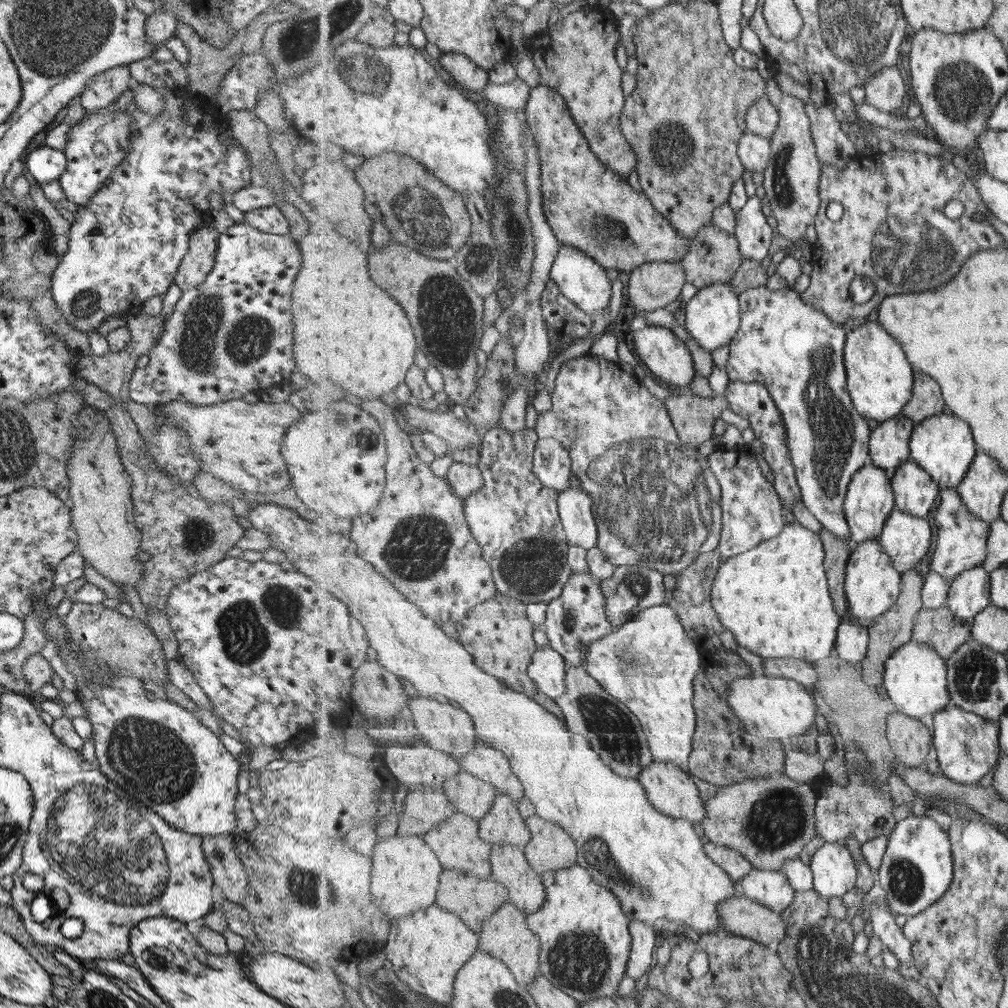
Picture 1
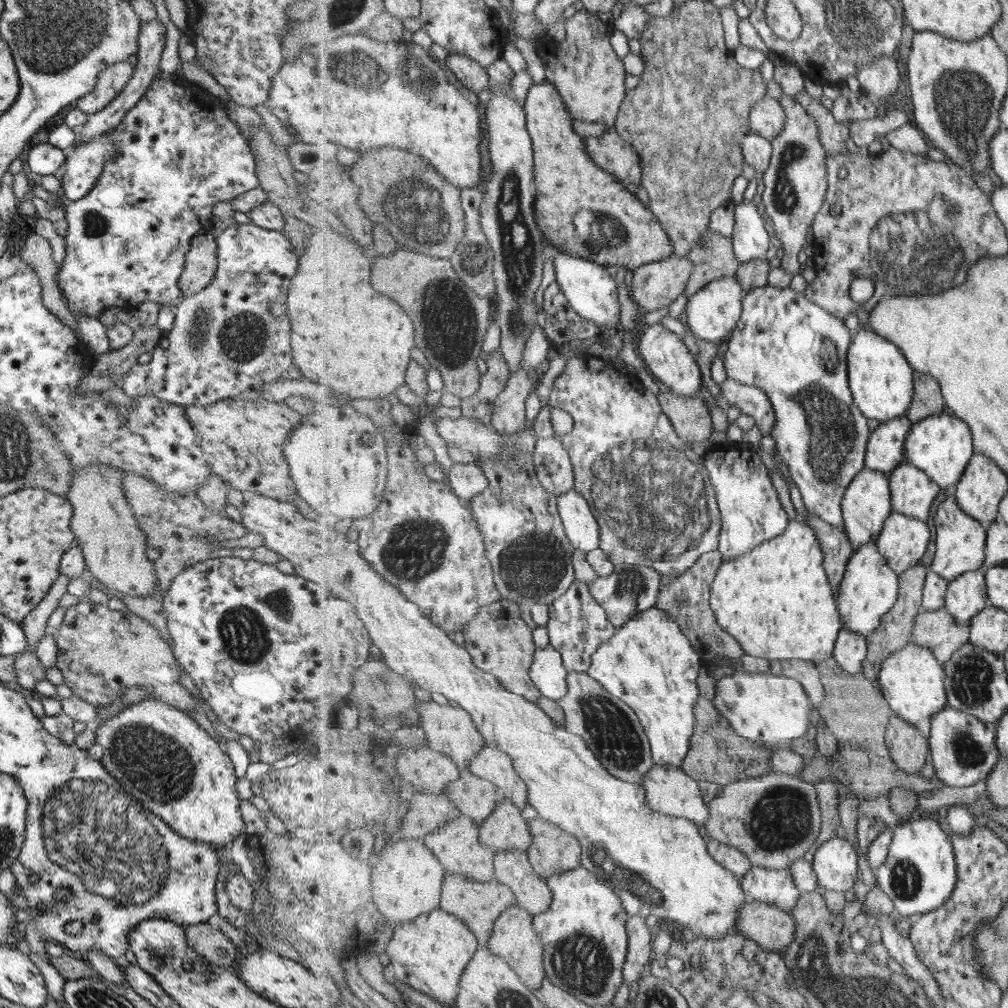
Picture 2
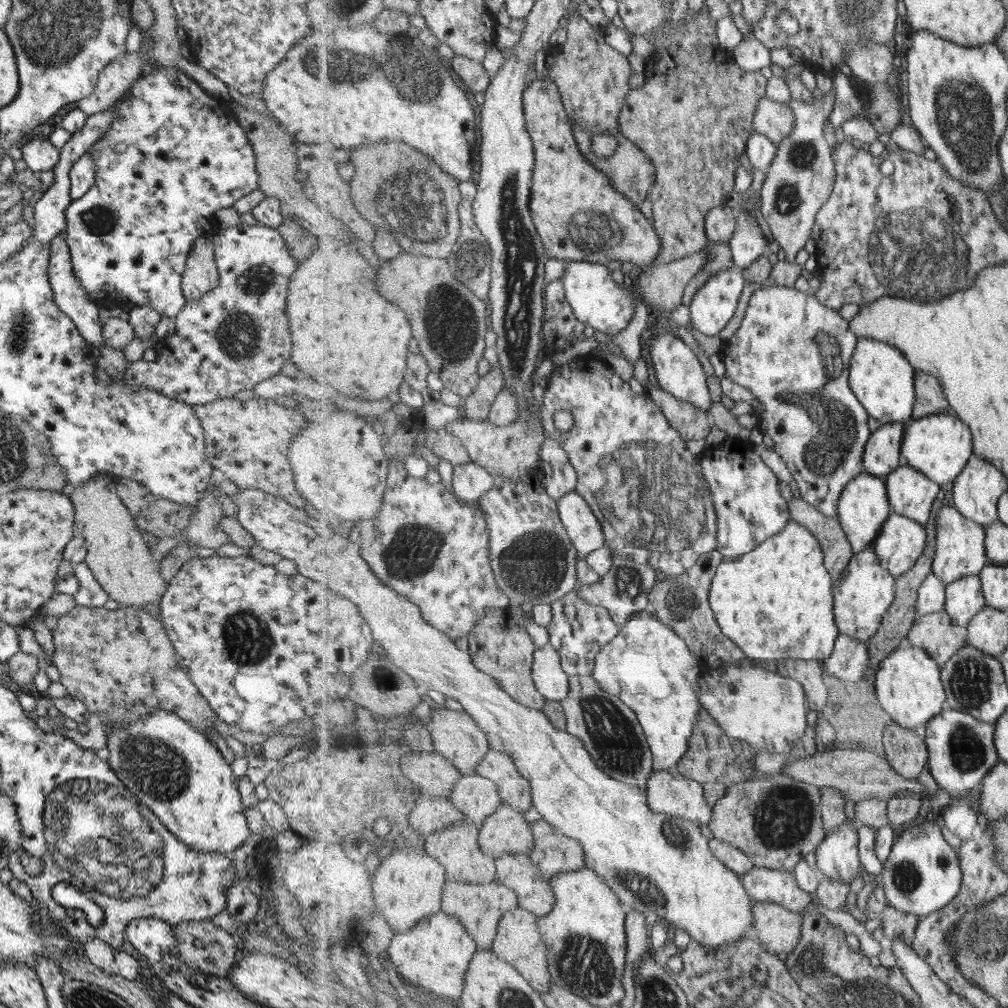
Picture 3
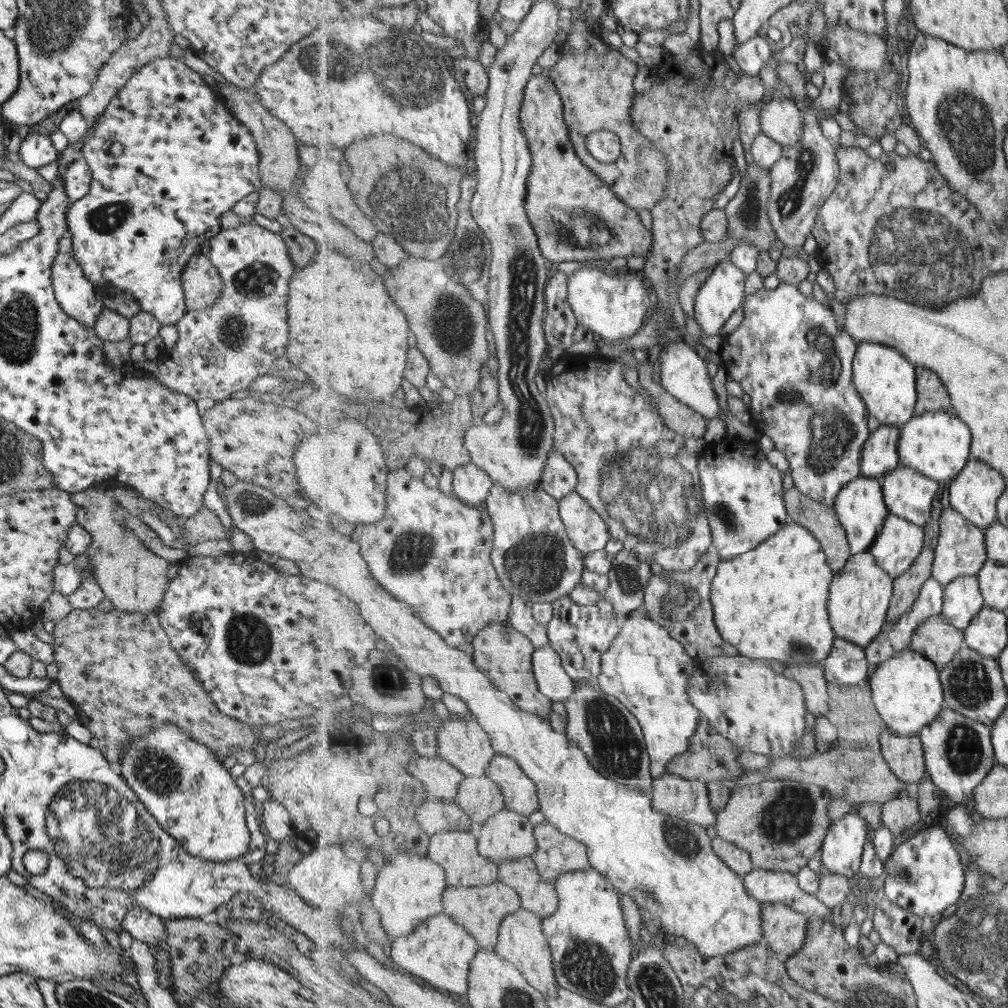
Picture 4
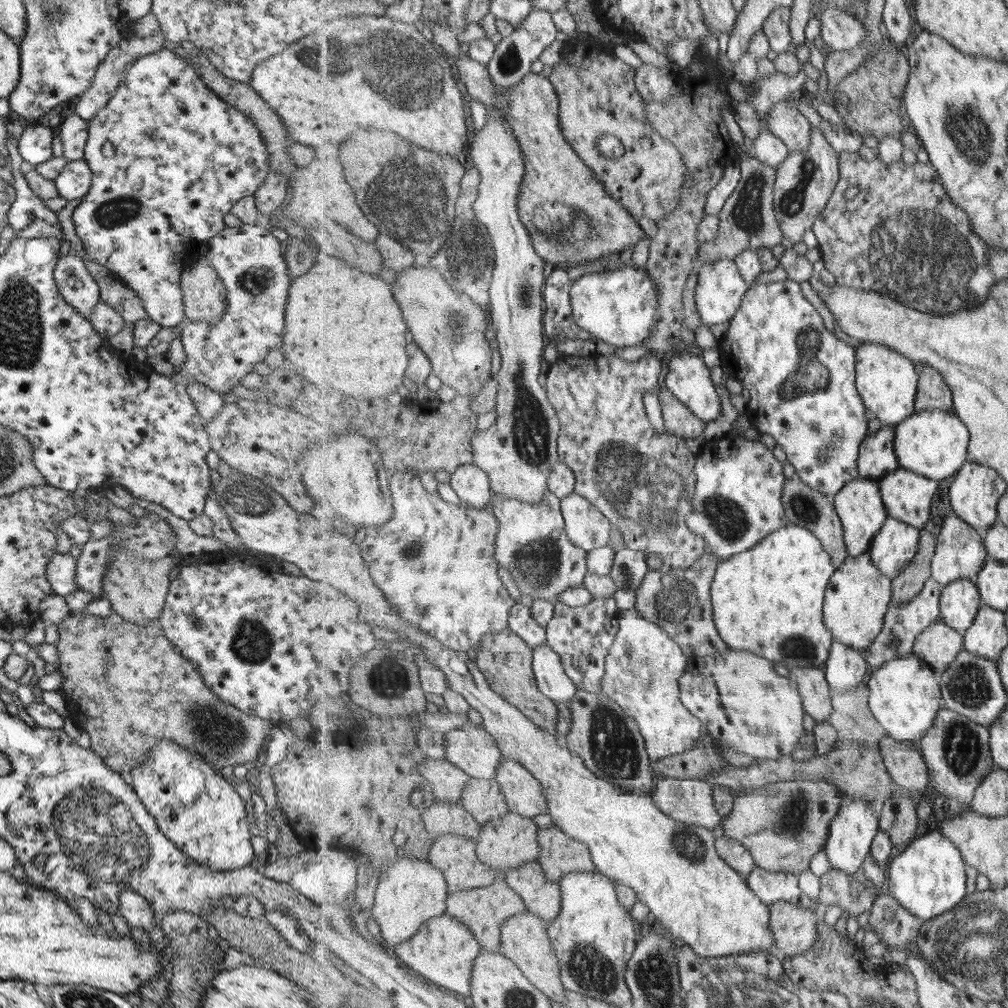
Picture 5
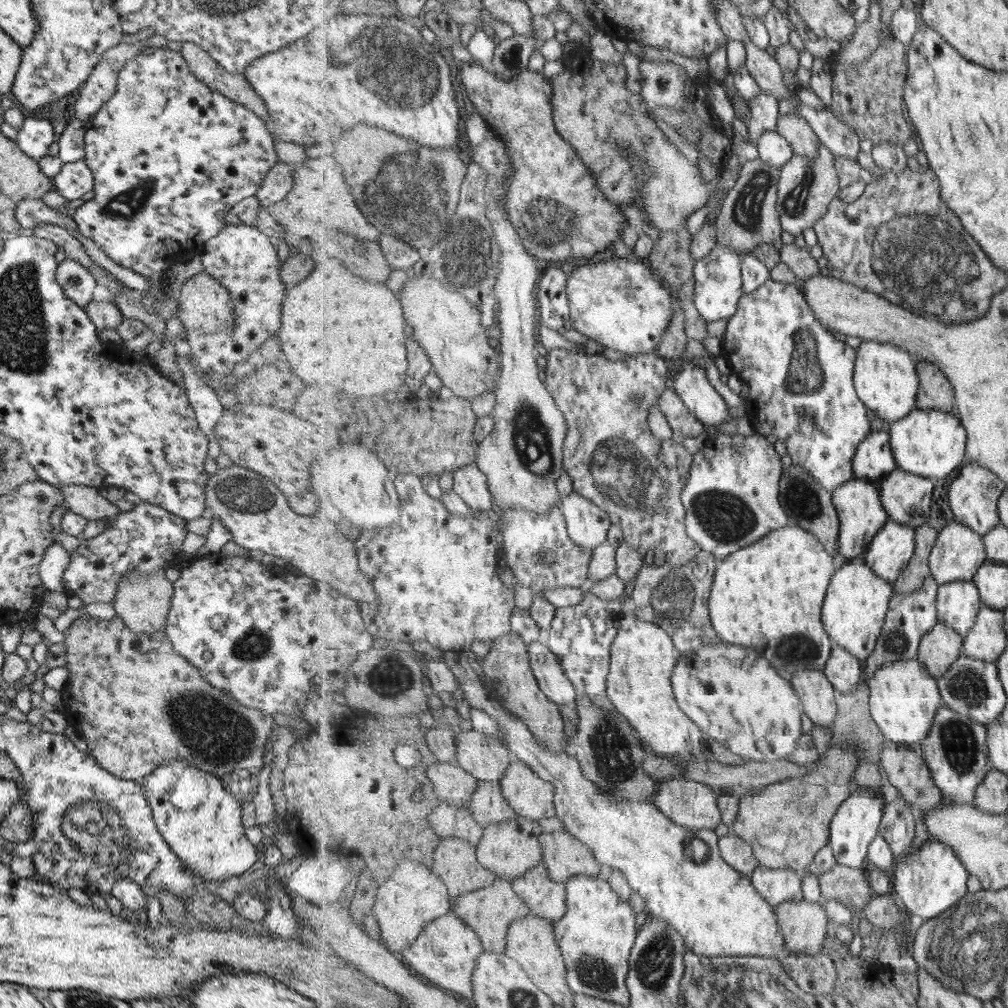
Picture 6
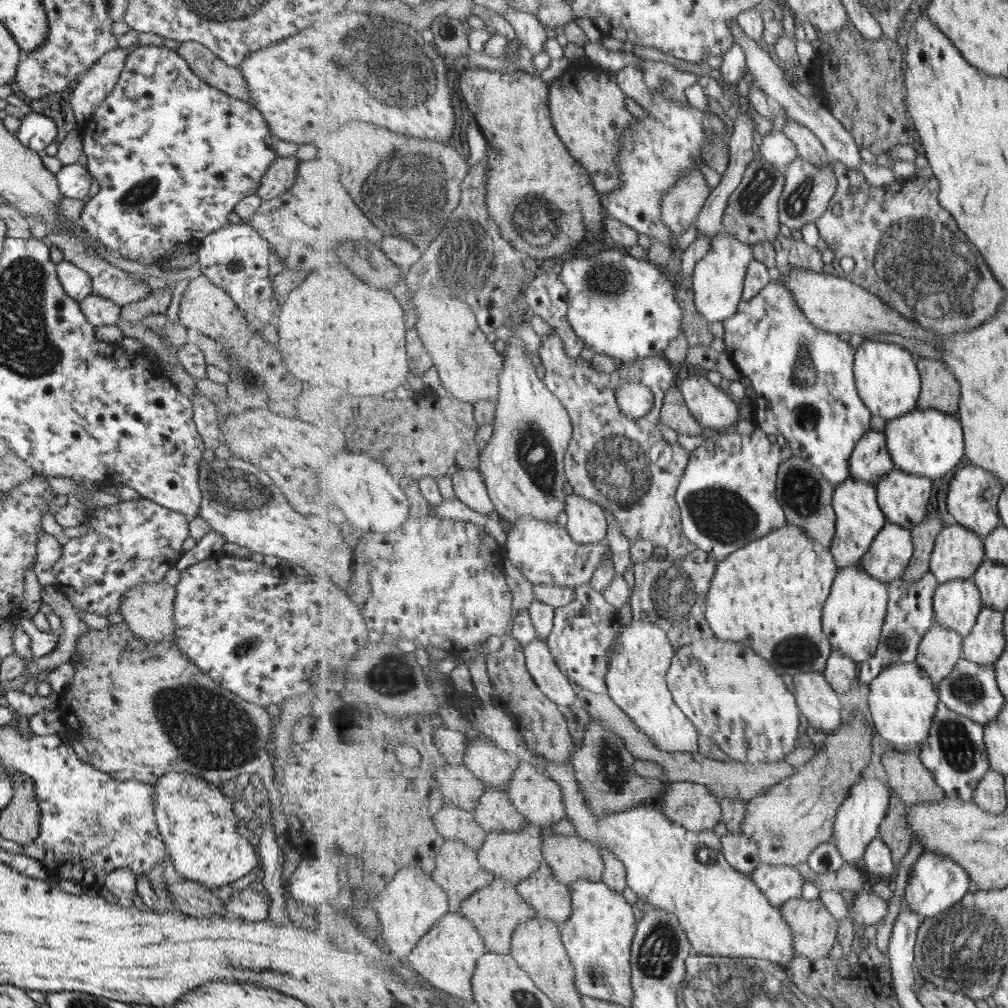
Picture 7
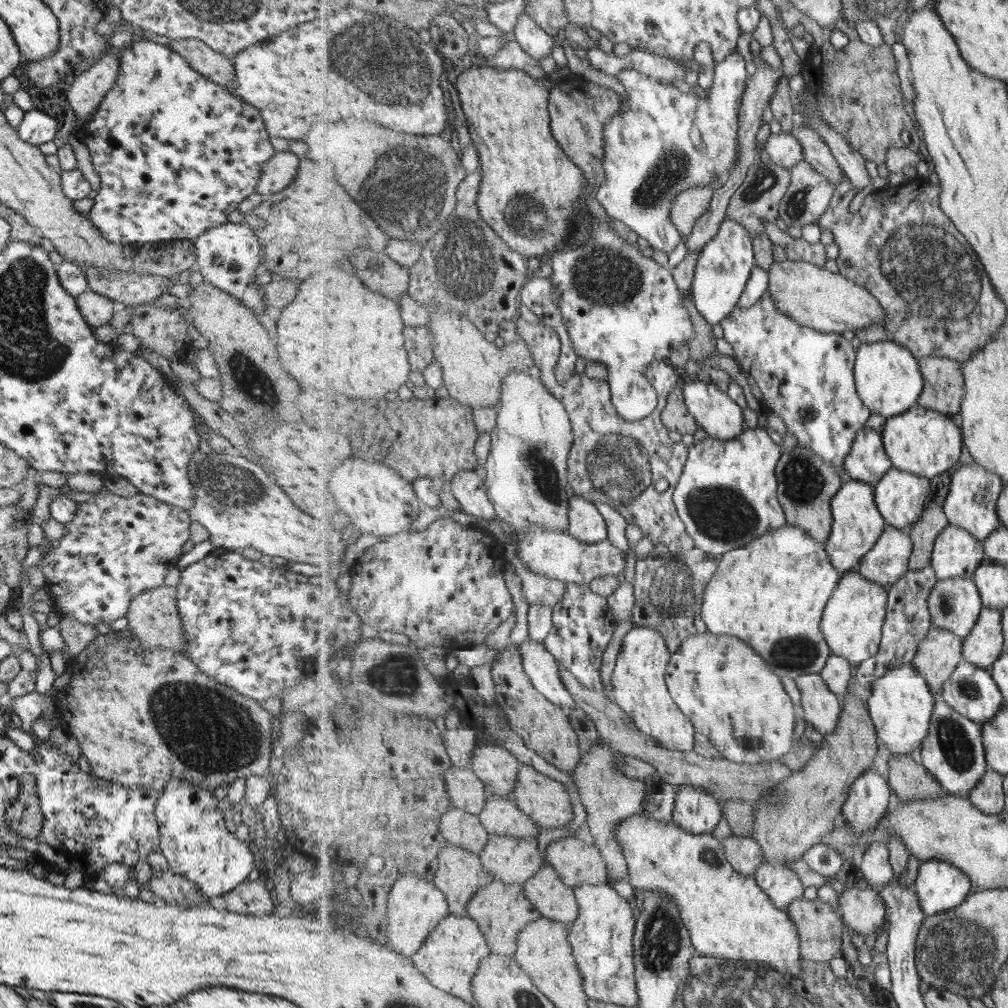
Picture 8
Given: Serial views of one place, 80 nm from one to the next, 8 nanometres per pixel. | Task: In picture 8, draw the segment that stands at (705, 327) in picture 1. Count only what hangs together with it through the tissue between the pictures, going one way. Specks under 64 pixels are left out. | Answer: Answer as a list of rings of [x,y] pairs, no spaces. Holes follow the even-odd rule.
[[[728,218],[721,223],[720,233],[704,246],[696,266],[691,288],[693,302],[699,313],[711,325],[720,325],[738,308],[746,284],[750,281],[755,266],[755,252],[750,231],[741,222]]]

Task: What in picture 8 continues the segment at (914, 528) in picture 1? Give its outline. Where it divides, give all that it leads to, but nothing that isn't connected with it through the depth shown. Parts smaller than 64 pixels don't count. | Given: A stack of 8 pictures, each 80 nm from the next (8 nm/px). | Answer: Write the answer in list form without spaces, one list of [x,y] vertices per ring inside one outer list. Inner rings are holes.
[[[887,525],[874,548],[863,557],[857,572],[887,588],[910,571],[913,553],[914,542],[909,531]]]

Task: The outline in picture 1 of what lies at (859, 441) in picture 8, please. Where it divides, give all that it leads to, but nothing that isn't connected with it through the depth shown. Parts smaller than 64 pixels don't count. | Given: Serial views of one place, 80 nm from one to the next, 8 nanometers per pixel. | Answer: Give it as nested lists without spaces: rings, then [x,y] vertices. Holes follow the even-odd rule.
[[[904,412],[879,424],[870,441],[870,463],[894,473],[911,458],[911,435],[915,422]]]

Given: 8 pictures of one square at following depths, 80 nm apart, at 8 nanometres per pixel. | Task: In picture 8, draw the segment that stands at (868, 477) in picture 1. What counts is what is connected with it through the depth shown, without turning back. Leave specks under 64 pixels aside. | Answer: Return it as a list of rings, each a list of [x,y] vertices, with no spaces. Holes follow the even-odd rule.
[[[846,479],[845,484],[832,500],[834,525],[831,536],[825,543],[833,566],[843,576],[862,564],[863,557],[874,548],[879,537],[886,530],[886,519],[875,500],[874,486],[865,481]]]

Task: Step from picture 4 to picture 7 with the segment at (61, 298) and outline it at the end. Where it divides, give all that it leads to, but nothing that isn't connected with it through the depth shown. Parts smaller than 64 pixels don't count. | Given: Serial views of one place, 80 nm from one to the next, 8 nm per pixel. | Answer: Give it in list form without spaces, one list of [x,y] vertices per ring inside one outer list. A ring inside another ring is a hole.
[[[61,260],[55,265],[55,272],[65,294],[75,300],[75,303],[81,303],[87,295],[92,293],[89,275],[83,269]]]

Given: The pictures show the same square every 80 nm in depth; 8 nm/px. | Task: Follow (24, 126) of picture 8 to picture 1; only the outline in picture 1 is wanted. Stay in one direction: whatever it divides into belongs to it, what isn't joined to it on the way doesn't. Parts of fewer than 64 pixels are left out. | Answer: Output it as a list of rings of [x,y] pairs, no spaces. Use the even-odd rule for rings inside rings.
[[[46,146],[38,147],[26,155],[25,168],[27,168],[28,179],[34,179],[38,184],[58,180],[60,174],[65,170],[66,158],[61,150],[53,150]]]

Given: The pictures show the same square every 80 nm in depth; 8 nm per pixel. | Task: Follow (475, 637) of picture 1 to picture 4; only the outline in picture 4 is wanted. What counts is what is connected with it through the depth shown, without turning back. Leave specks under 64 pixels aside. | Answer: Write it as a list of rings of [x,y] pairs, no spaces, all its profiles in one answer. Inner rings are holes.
[[[495,621],[487,625],[472,642],[473,657],[479,670],[490,676],[494,683],[510,695],[511,700],[527,712],[541,715],[549,720],[553,702],[538,687],[534,673],[533,657],[535,648],[530,638],[519,632],[510,622]]]

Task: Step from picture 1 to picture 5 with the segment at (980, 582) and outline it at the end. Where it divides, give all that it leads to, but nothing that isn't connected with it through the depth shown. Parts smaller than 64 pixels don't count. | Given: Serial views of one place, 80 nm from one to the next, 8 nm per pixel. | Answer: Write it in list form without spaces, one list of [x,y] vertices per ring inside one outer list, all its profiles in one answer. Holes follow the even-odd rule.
[[[963,578],[948,584],[941,595],[941,620],[965,635],[974,624],[983,600],[977,582]]]

